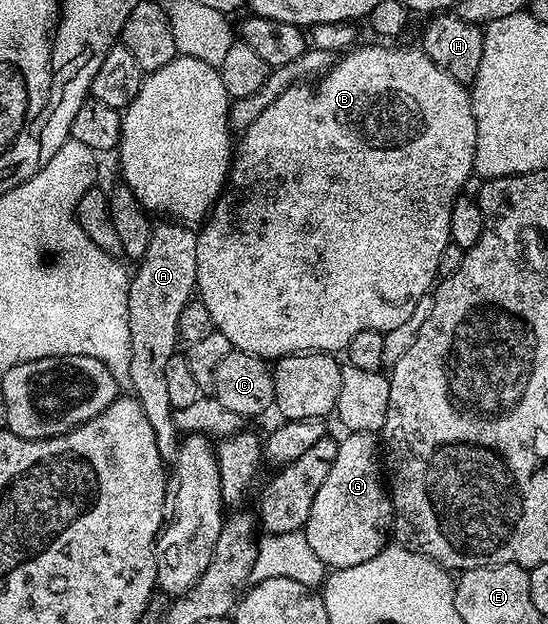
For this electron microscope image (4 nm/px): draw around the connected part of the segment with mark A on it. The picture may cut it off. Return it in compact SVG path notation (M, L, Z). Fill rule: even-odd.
M175 219L164 220L164 225L156 224L151 231L149 248L137 263L139 269L129 277L127 294L129 295L129 388L130 392L141 403L141 411L145 411L145 419L149 419L149 427L153 427L153 436L157 439L157 451L165 463L174 462L181 433L174 426L173 413L169 403L169 395L165 384L165 363L176 356L175 345L180 344L179 324L181 311L197 293L197 239L198 232L190 224L180 223Z

